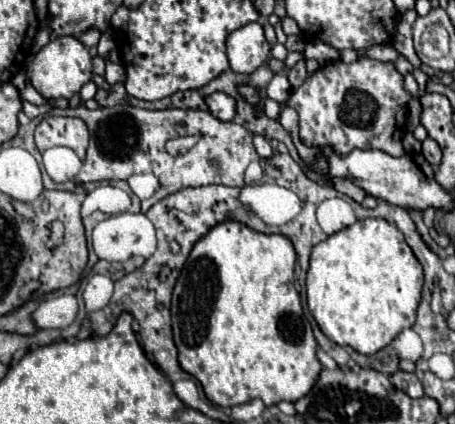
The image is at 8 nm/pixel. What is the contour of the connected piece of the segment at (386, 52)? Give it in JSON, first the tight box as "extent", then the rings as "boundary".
{"extent":[368,44,402,62],"boundary":[[[388,44],[376,46],[376,48],[372,48],[372,52],[368,52],[368,58],[376,58],[380,62],[396,62],[400,56],[402,54],[394,46],[388,46]]]}

